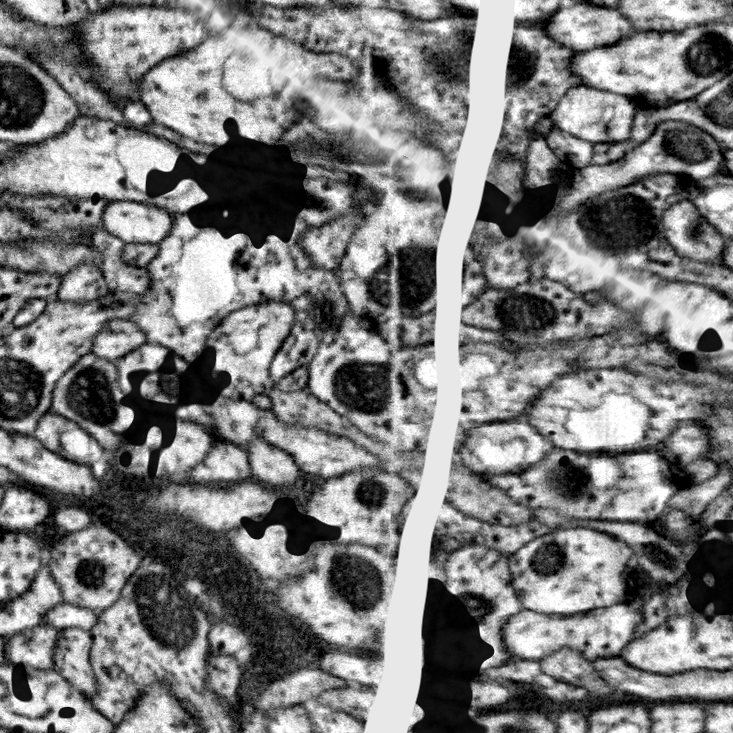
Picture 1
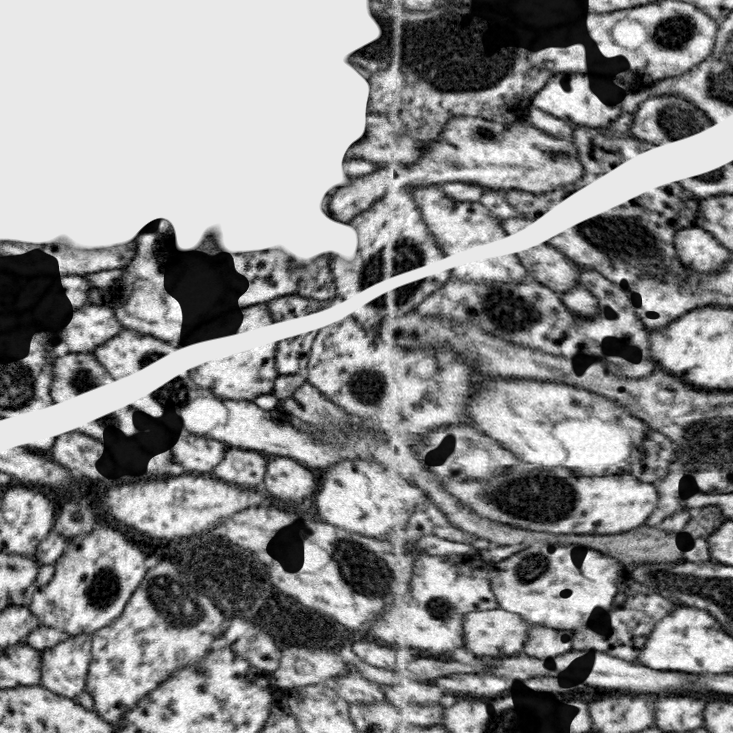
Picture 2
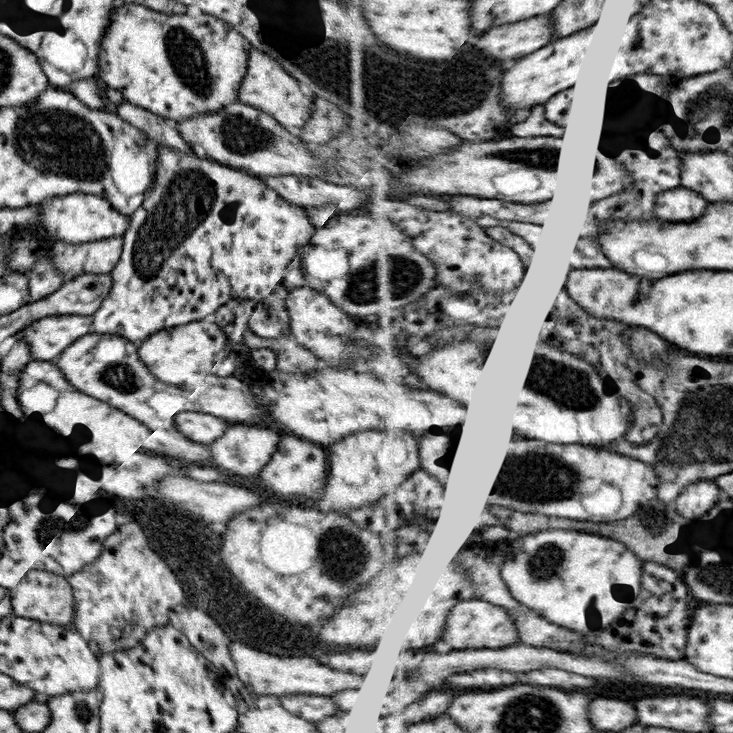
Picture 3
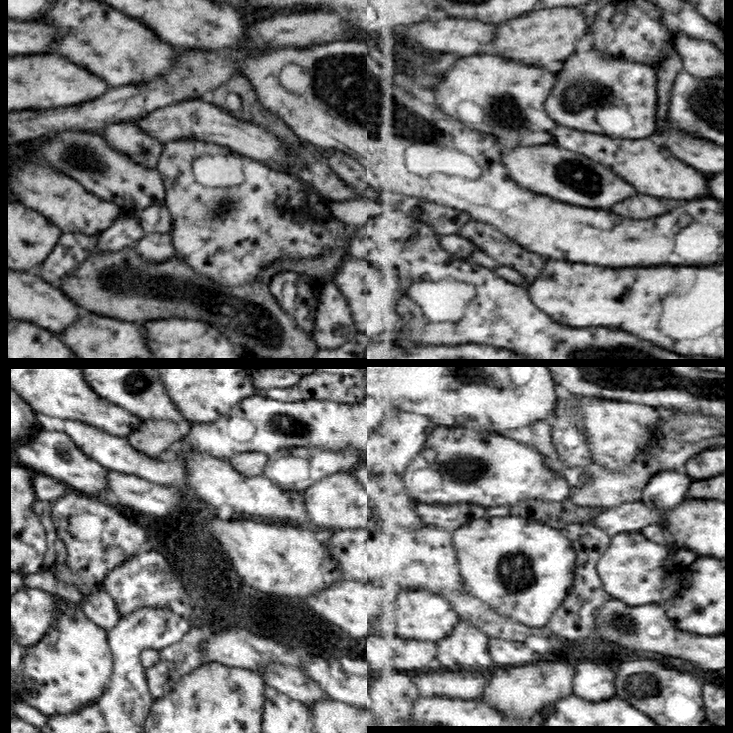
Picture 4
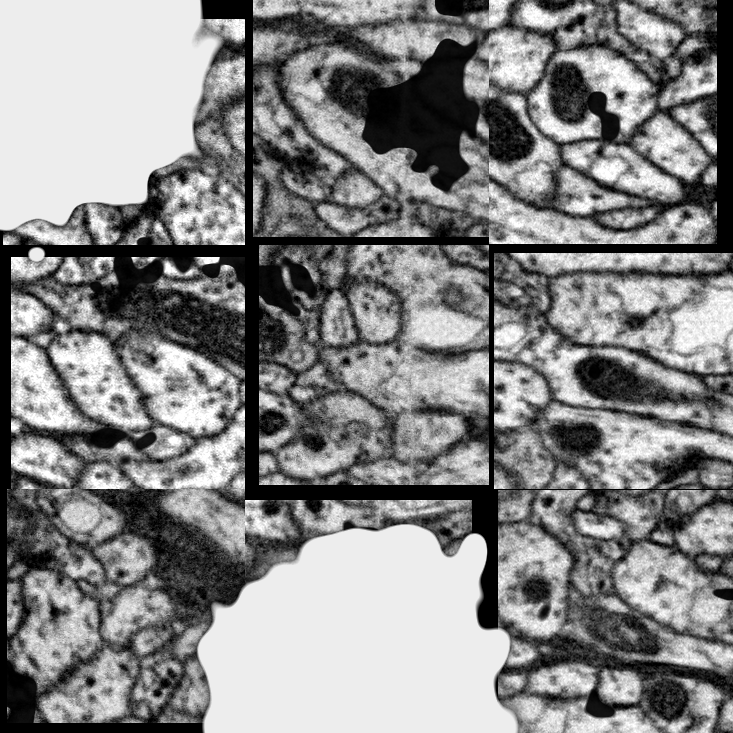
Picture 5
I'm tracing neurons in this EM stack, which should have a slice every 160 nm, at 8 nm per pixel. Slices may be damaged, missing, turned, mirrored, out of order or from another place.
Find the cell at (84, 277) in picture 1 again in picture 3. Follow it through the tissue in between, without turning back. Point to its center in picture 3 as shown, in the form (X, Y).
(12, 365)

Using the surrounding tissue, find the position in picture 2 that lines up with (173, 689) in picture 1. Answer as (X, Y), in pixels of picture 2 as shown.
(192, 692)

